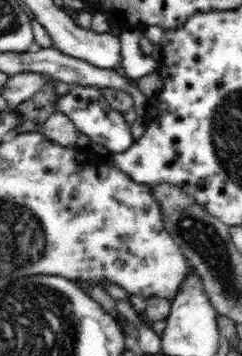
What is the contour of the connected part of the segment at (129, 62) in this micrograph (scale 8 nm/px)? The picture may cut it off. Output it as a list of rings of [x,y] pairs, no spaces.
[[[140,28],[118,34],[122,50],[122,63],[119,71],[132,81],[136,81],[146,74],[161,71],[161,64],[140,49],[142,34]]]

